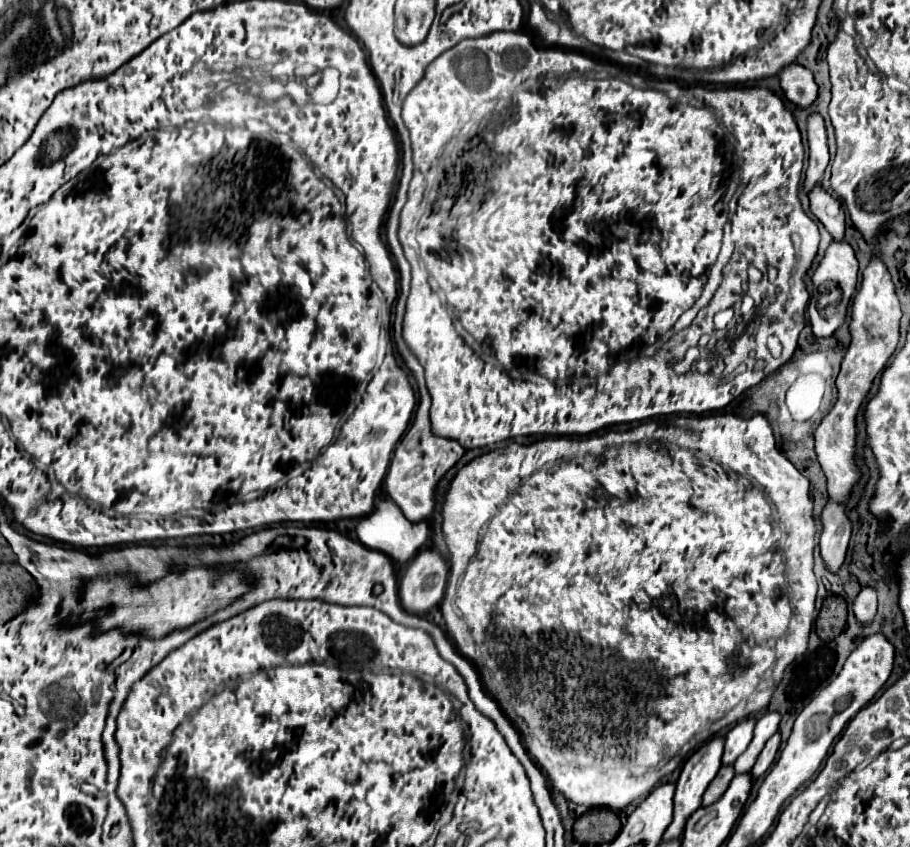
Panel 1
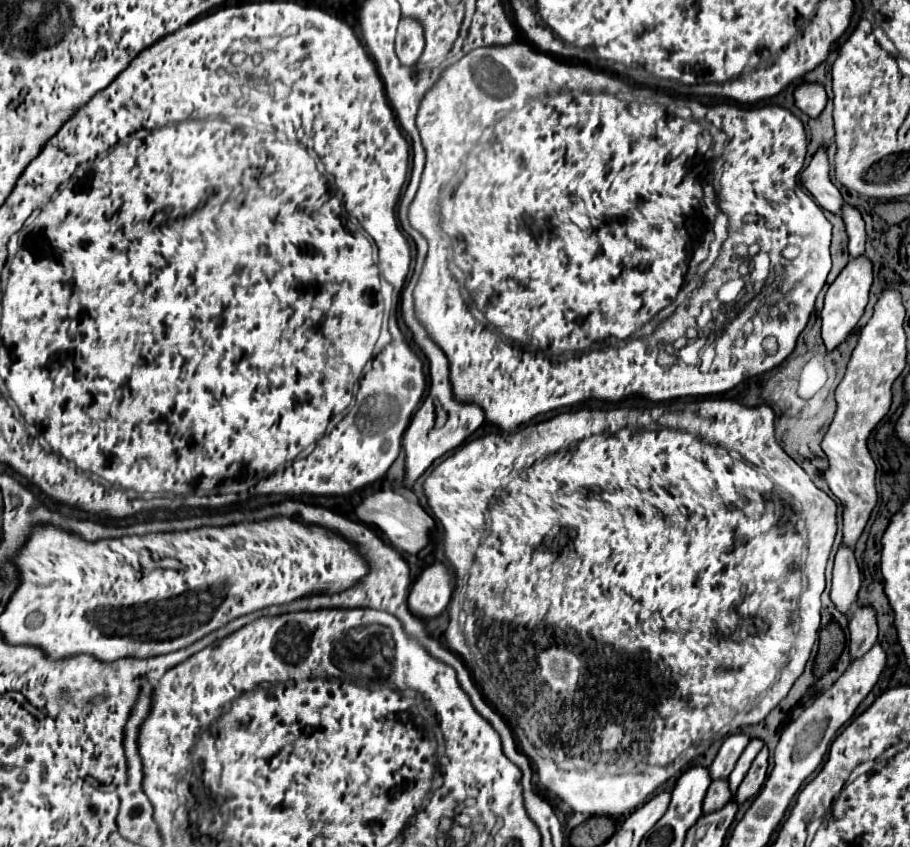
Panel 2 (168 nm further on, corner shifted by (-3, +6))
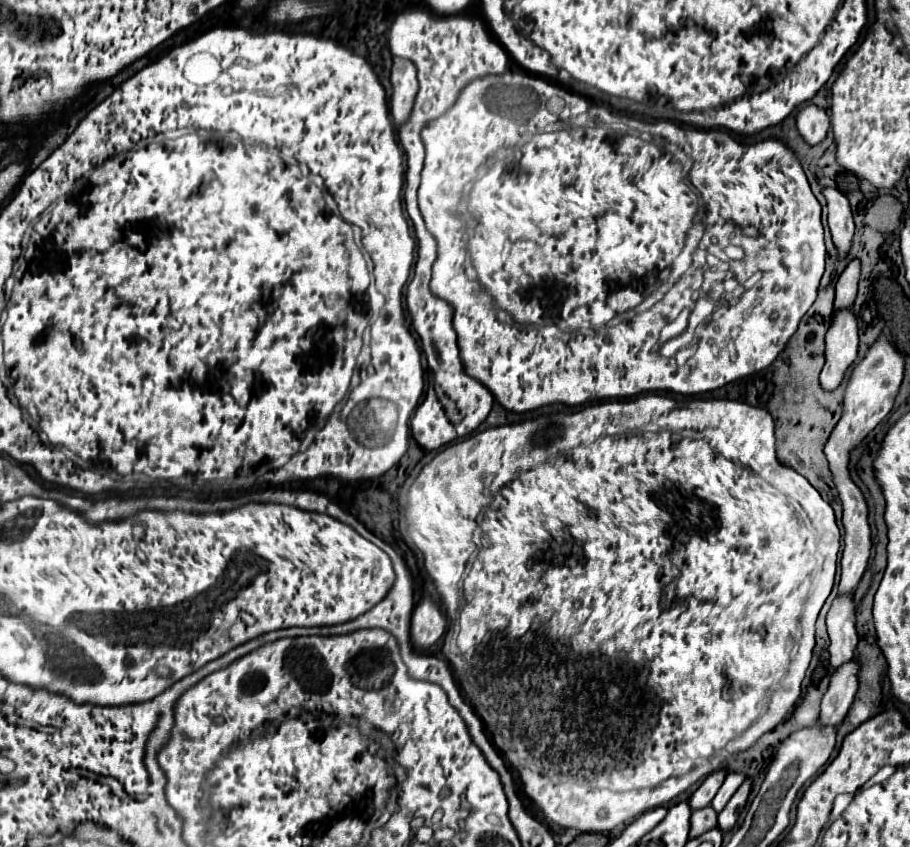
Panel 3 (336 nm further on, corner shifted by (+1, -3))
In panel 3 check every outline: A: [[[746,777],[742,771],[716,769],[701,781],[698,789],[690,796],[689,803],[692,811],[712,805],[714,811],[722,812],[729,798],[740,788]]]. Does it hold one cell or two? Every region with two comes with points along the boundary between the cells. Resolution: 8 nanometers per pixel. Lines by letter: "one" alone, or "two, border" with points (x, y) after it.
A: two, border (729, 771), (711, 799), (711, 804)

